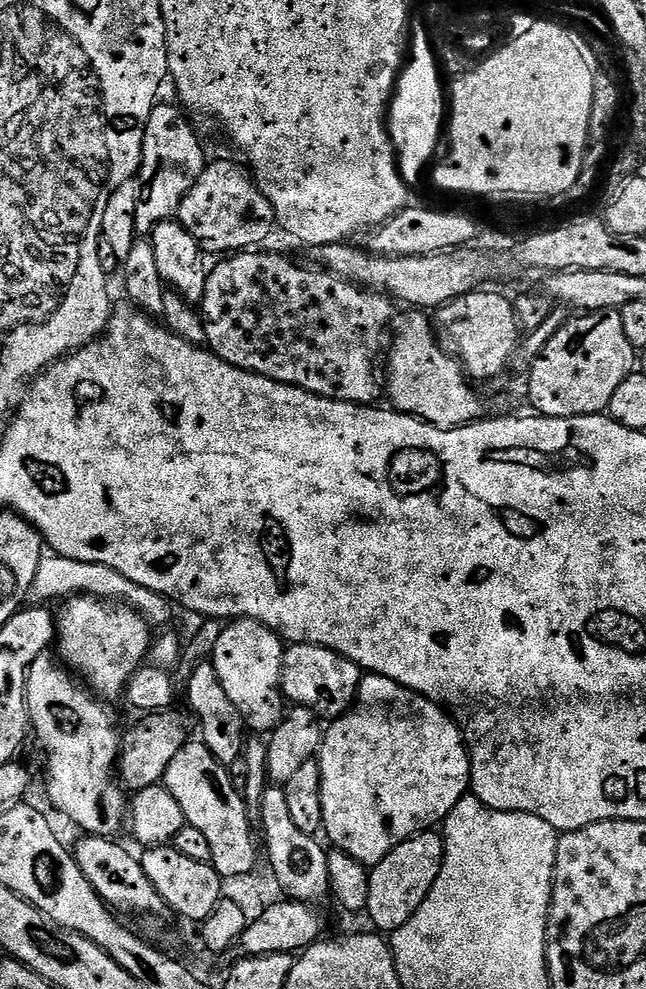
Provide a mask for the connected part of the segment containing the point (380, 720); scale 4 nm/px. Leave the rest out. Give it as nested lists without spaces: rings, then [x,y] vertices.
[[[365,675],[360,681],[354,703],[328,728],[324,740],[318,744],[318,763],[320,765],[320,805],[322,806],[322,818],[324,826],[323,835],[328,835],[327,843],[337,852],[344,852],[350,858],[354,858],[357,865],[374,866],[388,853],[391,848],[396,848],[404,840],[410,839],[421,830],[428,830],[435,822],[442,822],[454,810],[454,806],[463,798],[469,795],[472,783],[472,758],[468,754],[468,745],[464,742],[464,734],[460,731],[459,724],[448,715],[441,705],[434,701],[420,696],[417,692],[411,692],[398,682],[394,682],[385,676]]]

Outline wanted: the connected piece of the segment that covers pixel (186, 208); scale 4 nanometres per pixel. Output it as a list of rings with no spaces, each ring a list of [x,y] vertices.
[[[232,160],[205,163],[203,174],[180,204],[180,224],[206,254],[235,254],[255,249],[263,245],[260,243],[274,229],[274,217],[268,199],[261,194],[253,173],[243,163],[240,164]]]

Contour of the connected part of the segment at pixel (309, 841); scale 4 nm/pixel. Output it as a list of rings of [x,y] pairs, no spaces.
[[[265,787],[258,805],[258,811],[266,826],[268,842],[268,864],[276,875],[278,883],[284,887],[283,895],[290,900],[301,902],[317,902],[330,892],[330,869],[328,852],[325,845],[319,844],[316,836],[307,836],[294,826],[294,818],[290,814],[288,793],[283,787]]]

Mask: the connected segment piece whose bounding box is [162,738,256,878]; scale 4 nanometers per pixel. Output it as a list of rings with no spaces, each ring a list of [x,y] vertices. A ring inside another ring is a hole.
[[[189,739],[182,750],[174,754],[170,766],[166,766],[162,783],[174,794],[174,802],[182,806],[187,827],[199,830],[206,842],[210,842],[210,863],[218,875],[221,878],[250,877],[256,868],[256,840],[252,837],[252,820],[248,817],[250,808],[238,791],[231,771],[220,759],[199,739]]]

